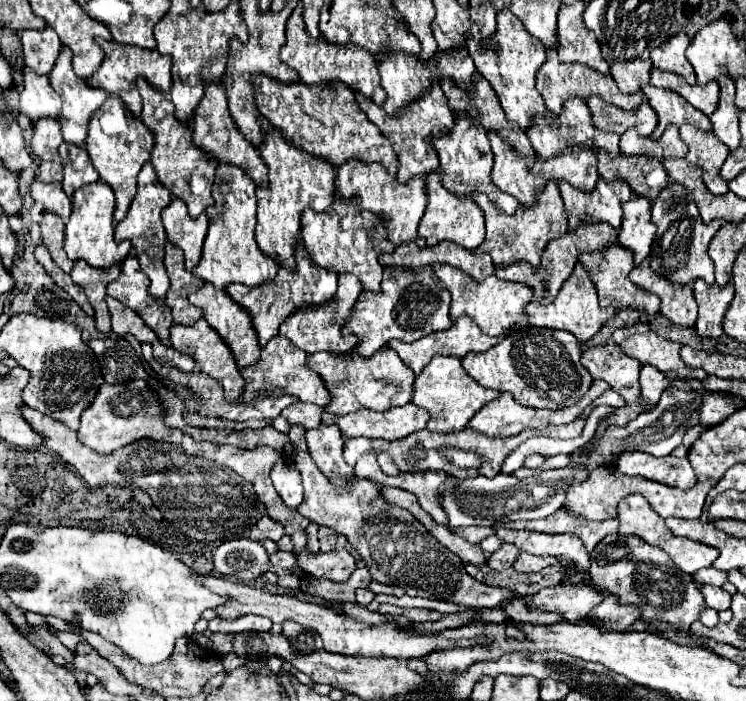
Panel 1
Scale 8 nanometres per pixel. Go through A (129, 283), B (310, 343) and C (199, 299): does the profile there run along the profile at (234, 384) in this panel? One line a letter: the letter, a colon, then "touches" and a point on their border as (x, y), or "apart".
A: touches (169, 334)
B: apart
C: touches (222, 341)

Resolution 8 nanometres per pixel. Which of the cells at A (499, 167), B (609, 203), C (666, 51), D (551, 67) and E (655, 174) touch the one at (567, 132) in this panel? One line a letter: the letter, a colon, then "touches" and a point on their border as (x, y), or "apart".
A: touches (566, 151)
B: apart
C: apart
D: touches (567, 99)
E: touches (607, 154)

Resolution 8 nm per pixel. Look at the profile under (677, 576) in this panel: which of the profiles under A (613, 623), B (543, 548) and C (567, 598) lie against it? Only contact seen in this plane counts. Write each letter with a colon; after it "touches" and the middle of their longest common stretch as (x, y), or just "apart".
A: touches (624, 605)
B: touches (589, 563)
C: touches (596, 586)

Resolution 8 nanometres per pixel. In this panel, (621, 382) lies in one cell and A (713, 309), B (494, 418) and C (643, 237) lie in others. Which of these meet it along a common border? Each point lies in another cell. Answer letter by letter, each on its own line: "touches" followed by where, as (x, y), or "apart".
A: apart
B: touches (604, 381)
C: apart

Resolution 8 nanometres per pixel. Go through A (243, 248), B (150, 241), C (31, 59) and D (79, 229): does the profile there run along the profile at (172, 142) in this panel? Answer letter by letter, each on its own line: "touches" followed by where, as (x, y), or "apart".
A: touches (211, 190)
B: touches (160, 181)
C: apart
D: apart

